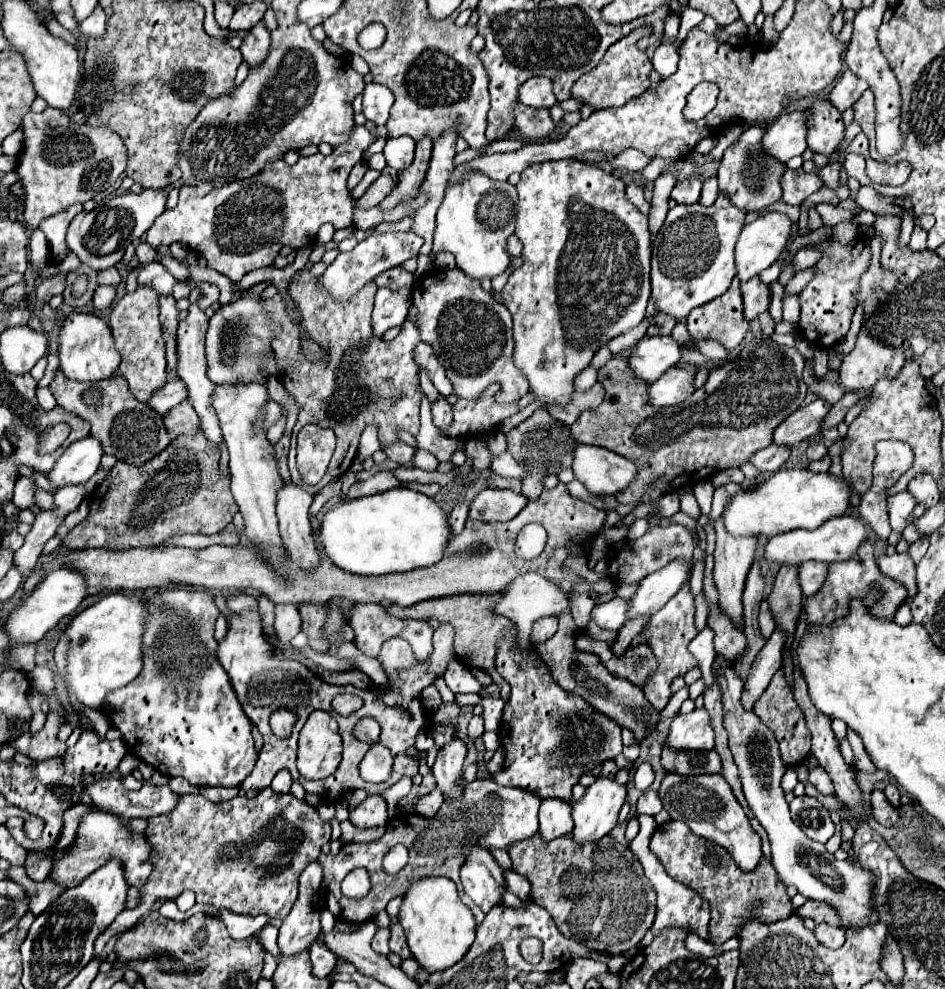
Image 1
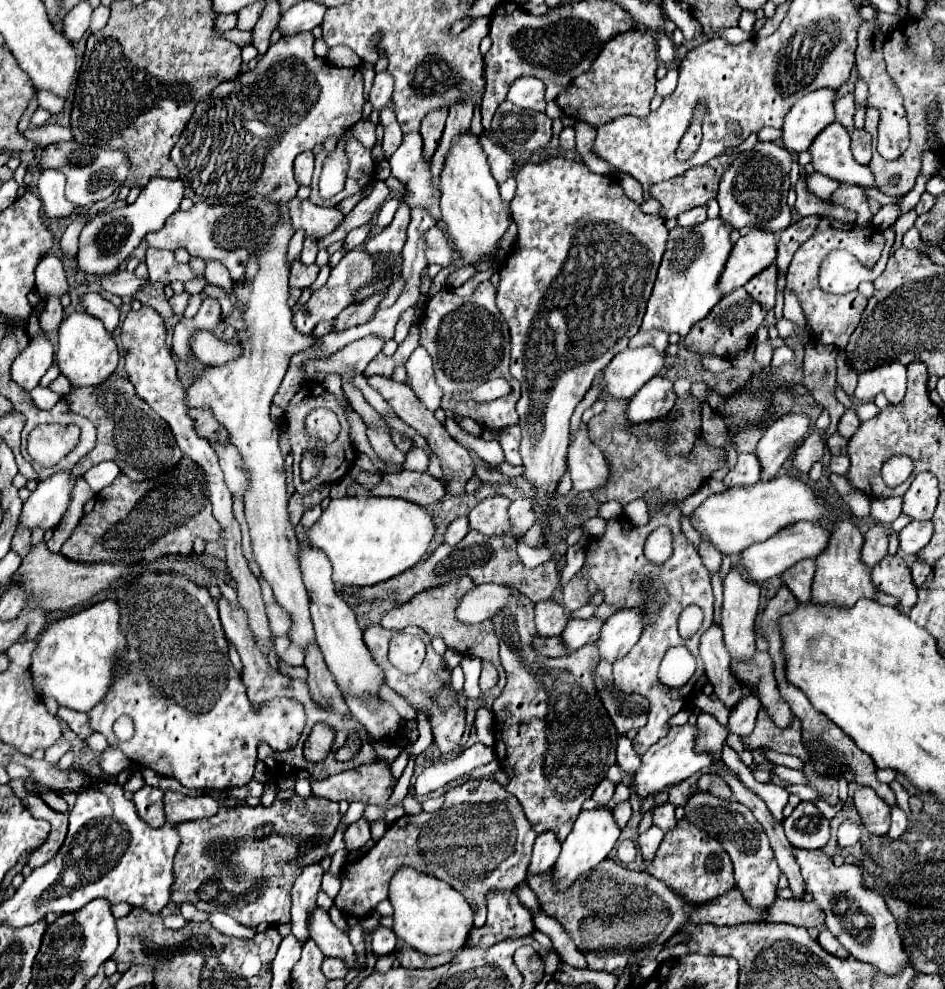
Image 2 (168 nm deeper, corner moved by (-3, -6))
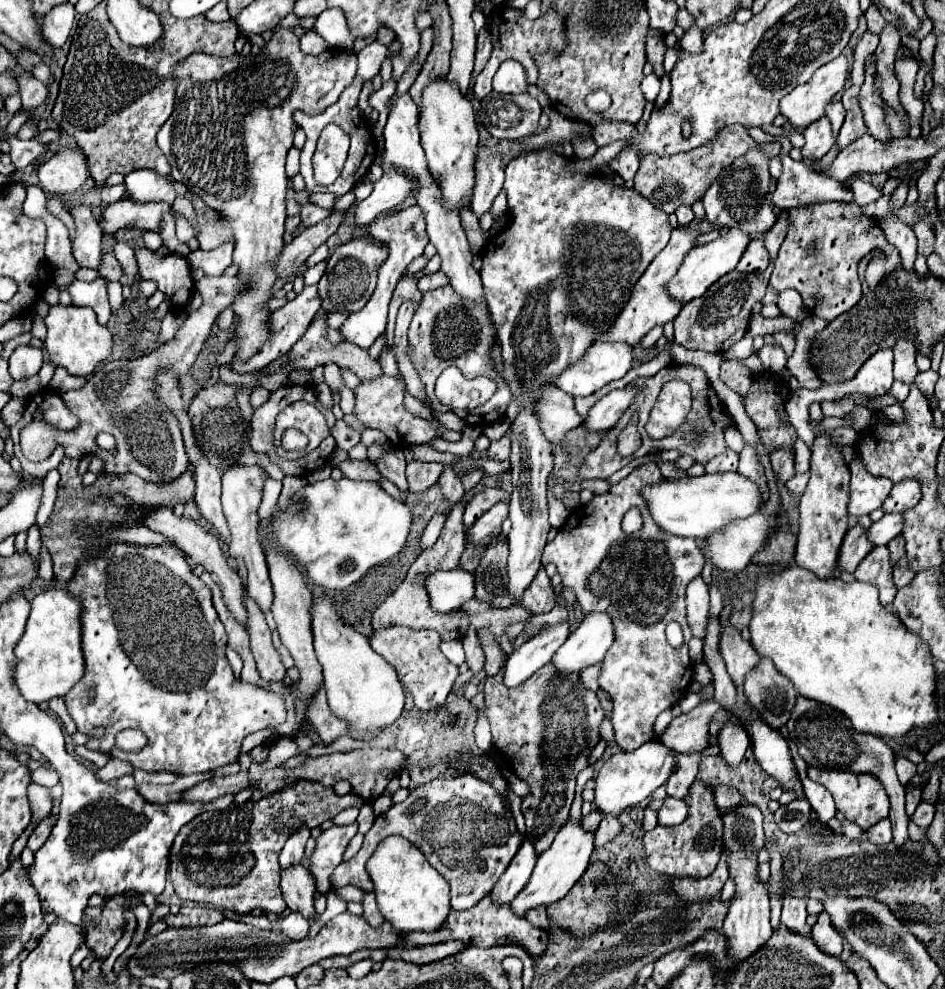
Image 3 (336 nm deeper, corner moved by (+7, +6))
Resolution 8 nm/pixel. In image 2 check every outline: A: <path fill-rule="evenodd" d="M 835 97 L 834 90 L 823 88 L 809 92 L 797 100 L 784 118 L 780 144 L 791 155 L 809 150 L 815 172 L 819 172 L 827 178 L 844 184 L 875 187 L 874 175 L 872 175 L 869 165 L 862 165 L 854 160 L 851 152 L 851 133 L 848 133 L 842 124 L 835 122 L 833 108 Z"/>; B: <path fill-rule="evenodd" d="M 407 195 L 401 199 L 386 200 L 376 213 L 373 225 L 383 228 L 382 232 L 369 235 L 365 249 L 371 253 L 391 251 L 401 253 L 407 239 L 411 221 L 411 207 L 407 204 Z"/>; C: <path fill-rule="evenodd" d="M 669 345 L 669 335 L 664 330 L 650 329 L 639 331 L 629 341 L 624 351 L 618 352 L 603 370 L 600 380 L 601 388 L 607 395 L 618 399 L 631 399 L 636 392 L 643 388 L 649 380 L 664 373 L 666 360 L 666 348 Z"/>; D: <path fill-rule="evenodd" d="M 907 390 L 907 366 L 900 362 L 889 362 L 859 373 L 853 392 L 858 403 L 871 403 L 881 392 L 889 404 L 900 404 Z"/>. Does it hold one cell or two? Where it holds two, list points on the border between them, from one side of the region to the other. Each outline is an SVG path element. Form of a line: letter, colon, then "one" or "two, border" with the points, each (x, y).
A: two, border (834, 121), (815, 137), (810, 143), (809, 149)
B: two, border (400, 199), (392, 219), (384, 228)
C: two, border (628, 347), (633, 348), (639, 345), (651, 344), (664, 351)
D: one

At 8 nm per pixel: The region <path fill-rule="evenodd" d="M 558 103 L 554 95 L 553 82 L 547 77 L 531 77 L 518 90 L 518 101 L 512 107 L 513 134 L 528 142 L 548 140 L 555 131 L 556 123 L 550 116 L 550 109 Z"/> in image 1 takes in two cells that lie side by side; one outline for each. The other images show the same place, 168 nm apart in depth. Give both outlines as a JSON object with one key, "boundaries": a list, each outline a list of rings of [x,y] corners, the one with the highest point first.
{"boundaries":[[[[531,77],[518,90],[518,102],[533,108],[551,109],[558,103],[554,95],[553,82],[547,77]]],[[[518,101],[512,107],[513,134],[528,142],[548,140],[555,131],[556,123],[548,108],[533,108]]]]}

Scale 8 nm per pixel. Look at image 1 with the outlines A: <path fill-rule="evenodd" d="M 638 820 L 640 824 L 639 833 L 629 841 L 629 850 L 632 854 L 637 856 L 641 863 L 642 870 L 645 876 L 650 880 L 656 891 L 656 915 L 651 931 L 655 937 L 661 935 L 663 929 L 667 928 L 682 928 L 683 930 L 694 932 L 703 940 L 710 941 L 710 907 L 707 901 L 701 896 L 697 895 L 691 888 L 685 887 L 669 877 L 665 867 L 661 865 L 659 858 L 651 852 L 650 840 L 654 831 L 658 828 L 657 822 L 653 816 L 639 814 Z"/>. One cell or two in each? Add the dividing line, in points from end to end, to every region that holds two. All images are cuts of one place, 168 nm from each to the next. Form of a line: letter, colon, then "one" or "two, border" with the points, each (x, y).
A: one

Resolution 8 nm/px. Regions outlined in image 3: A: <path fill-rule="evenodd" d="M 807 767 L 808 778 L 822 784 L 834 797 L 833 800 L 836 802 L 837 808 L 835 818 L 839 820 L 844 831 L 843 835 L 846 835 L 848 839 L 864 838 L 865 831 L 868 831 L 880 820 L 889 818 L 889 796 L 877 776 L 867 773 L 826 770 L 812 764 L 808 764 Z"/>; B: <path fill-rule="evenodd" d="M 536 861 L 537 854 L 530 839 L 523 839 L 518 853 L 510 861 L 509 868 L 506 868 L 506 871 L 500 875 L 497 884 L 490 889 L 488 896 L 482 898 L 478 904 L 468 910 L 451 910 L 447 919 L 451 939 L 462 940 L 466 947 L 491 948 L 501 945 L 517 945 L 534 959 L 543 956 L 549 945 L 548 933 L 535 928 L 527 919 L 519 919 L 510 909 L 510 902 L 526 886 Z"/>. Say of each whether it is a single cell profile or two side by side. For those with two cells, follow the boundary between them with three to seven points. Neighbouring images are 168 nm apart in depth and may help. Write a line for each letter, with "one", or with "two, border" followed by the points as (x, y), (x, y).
A: two, border (837, 811), (846, 819), (856, 823), (864, 831)
B: two, border (489, 894), (489, 897), (499, 906), (505, 903), (509, 905)

